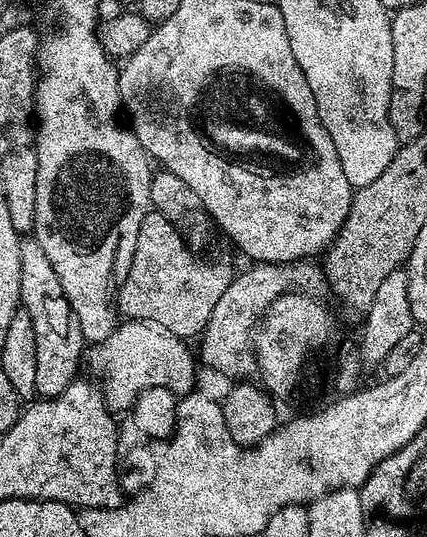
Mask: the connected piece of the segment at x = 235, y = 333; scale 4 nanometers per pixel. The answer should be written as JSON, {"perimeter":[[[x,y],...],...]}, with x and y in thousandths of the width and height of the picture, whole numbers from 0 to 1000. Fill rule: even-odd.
{"perimeter":[[[590,490],[585,493],[588,501],[581,503],[581,507],[569,507],[548,516],[543,520],[539,533],[532,534],[527,540],[527,547],[518,547],[518,555],[508,562],[508,570],[504,572],[504,579],[496,581],[494,590],[489,592],[489,600],[485,601],[485,609],[475,613],[471,620],[471,635],[475,633],[475,670],[480,676],[487,678],[494,685],[506,685],[513,693],[525,693],[532,700],[550,700],[541,704],[578,704],[585,700],[578,700],[585,696],[585,693],[593,693],[593,687],[600,683],[597,667],[593,661],[593,613],[618,594],[621,583],[628,574],[632,574],[639,561],[653,557],[656,551],[663,549],[665,544],[684,542],[693,533],[710,533],[700,529],[728,529],[738,521],[738,514],[733,508],[726,507],[719,499],[700,499],[710,495],[693,495],[689,490],[677,492],[621,492],[621,490]],[[562,566],[569,575],[562,577],[562,581],[539,581],[539,574],[550,574]]]}

